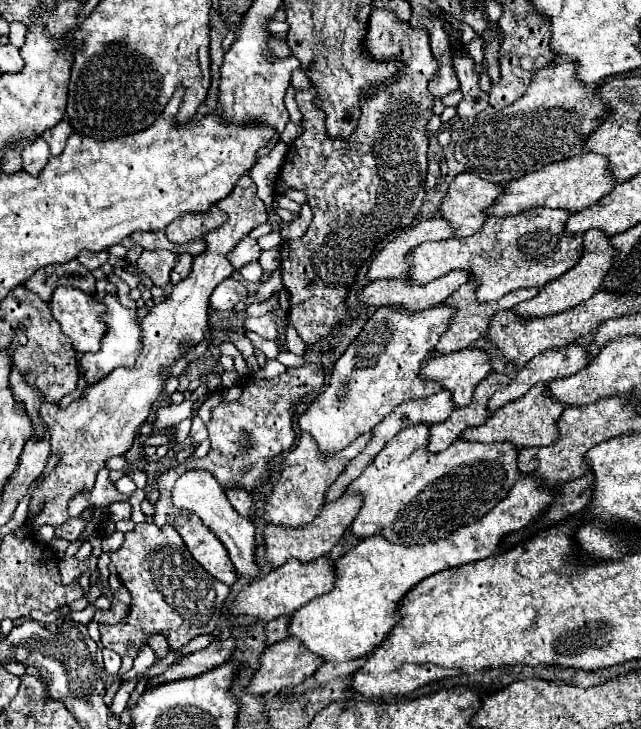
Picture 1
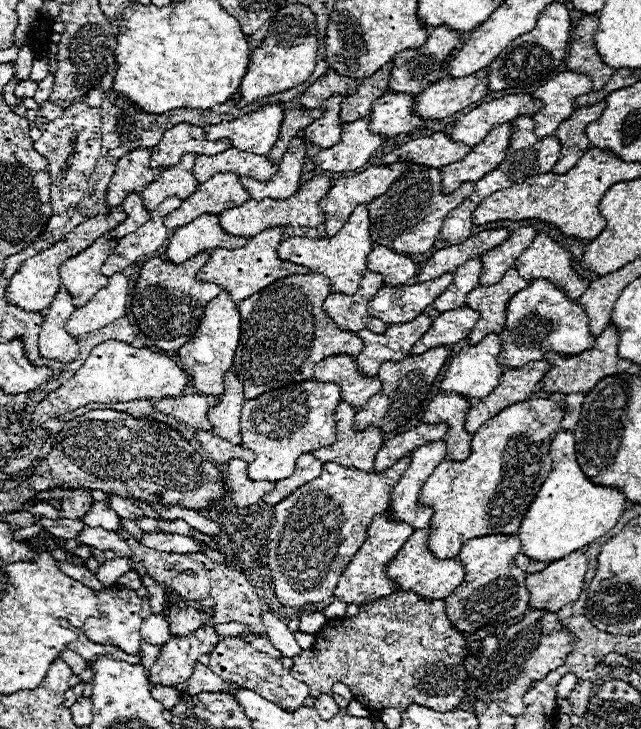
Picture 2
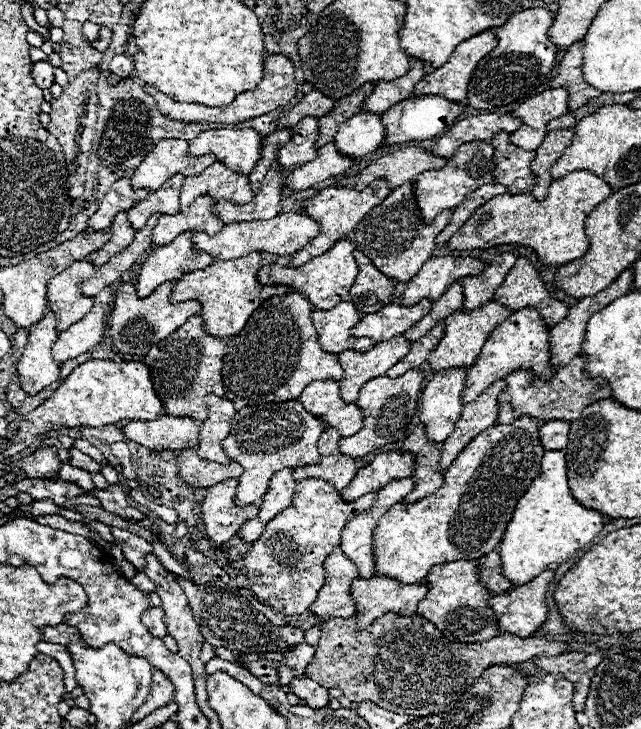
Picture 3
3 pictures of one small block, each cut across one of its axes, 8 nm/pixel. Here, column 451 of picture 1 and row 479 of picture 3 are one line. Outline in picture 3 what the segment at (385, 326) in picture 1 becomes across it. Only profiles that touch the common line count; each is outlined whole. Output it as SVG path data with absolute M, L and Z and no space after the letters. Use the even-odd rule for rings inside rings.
M308 478L298 482L292 506L272 518L272 522L266 526L268 540L256 540L246 554L246 574L252 592L286 616L308 612L320 588L324 586L324 560L340 544L344 526L354 516L372 508L376 496L378 494L372 492L356 502L344 502L340 492L334 490L334 486L330 486L326 480Z

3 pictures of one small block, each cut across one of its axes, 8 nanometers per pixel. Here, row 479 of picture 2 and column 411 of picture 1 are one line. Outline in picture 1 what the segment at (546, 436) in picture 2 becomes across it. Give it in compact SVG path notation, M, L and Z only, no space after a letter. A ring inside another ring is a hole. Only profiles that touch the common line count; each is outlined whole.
M424 424L404 428L384 446L384 450L374 458L374 462L368 468L364 468L364 472L346 488L362 496L362 508L352 522L352 534L356 538L380 534L388 542L396 542L402 546L422 546L426 542L446 540L462 526L468 526L486 516L500 500L504 500L504 496L508 496L510 488L520 478L516 466L518 450L514 444L480 444L456 440L448 450L430 454L426 452L426 438L428 426Z

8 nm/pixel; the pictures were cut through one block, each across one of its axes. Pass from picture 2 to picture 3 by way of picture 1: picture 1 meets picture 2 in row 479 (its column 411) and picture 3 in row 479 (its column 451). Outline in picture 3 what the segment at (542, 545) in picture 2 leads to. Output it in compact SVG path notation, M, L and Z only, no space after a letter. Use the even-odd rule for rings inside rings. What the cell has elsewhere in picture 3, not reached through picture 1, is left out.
M548 450L542 458L542 474L528 494L520 498L520 506L508 522L504 542L498 546L502 558L502 570L506 578L512 578L514 586L530 582L548 566L560 566L570 556L588 546L604 526L604 514L598 510L584 508L570 492L566 478L566 456L562 450Z

